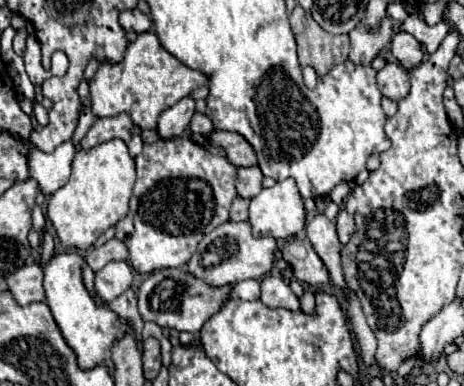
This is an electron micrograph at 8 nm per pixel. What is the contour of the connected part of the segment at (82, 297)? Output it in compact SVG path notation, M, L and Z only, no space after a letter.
M63 252L53 254L49 262L45 264L45 292L47 292L47 304L53 312L53 318L57 326L61 328L67 344L75 350L77 362L81 368L93 368L99 362L105 362L109 368L113 368L111 362L111 346L115 340L119 340L127 330L127 320L117 316L111 308L95 304L93 296L87 292L83 284L83 268L85 260L77 252Z

